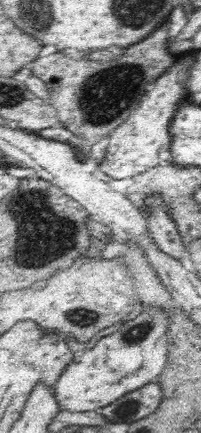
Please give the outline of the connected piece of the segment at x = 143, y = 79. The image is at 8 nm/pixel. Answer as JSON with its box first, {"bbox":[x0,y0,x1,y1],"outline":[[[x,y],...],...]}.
{"bbox":[28,17,177,161],"outline":[[[168,17],[163,24],[159,24],[147,38],[141,42],[127,46],[125,56],[117,56],[117,60],[73,60],[71,56],[57,51],[47,56],[37,57],[28,66],[31,76],[39,78],[49,90],[47,102],[55,108],[58,119],[63,127],[82,138],[82,144],[76,148],[77,159],[85,161],[90,156],[91,147],[100,140],[107,140],[111,132],[115,131],[127,117],[137,109],[150,84],[173,66],[177,56],[167,54],[169,46]]]}

